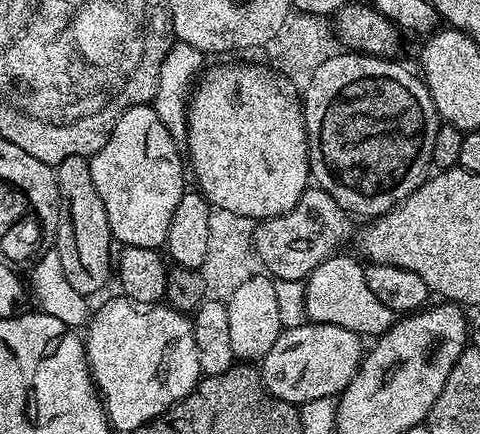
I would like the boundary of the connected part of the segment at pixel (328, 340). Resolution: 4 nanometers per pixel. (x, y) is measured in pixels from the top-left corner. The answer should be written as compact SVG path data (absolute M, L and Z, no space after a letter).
M306 321L295 328L286 327L271 346L270 351L260 360L259 370L261 379L265 383L265 390L294 405L340 396L348 383L355 377L355 373L361 368L363 358L361 343L363 343L362 336L352 332L351 329L340 328L335 324Z

